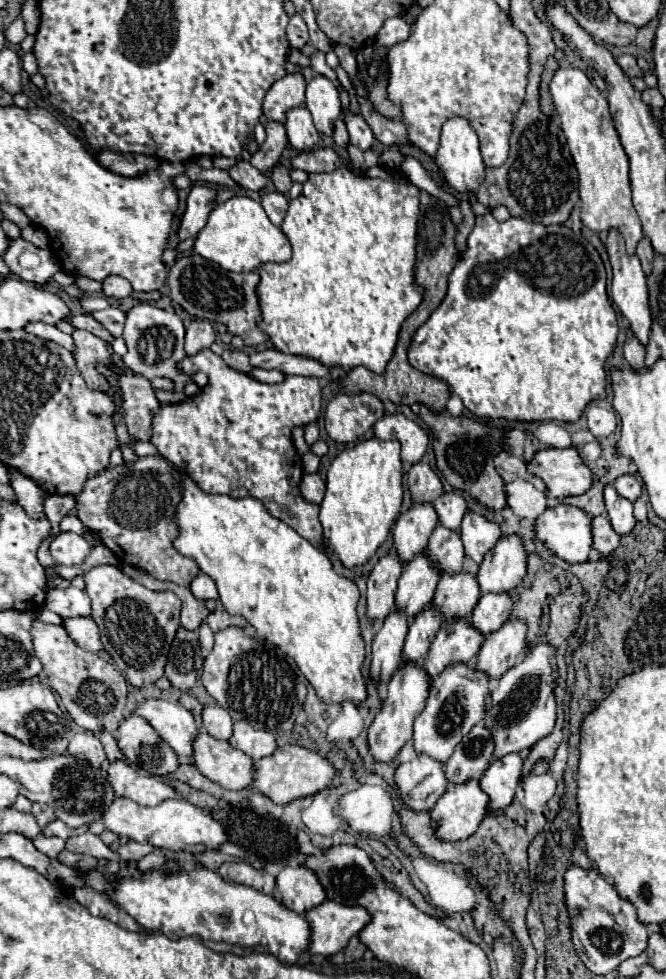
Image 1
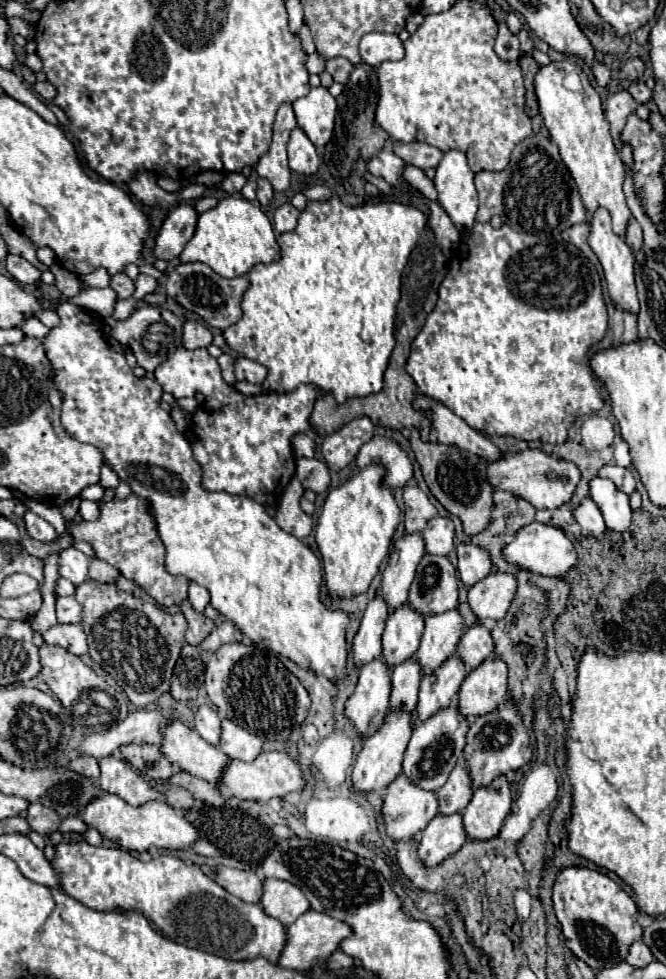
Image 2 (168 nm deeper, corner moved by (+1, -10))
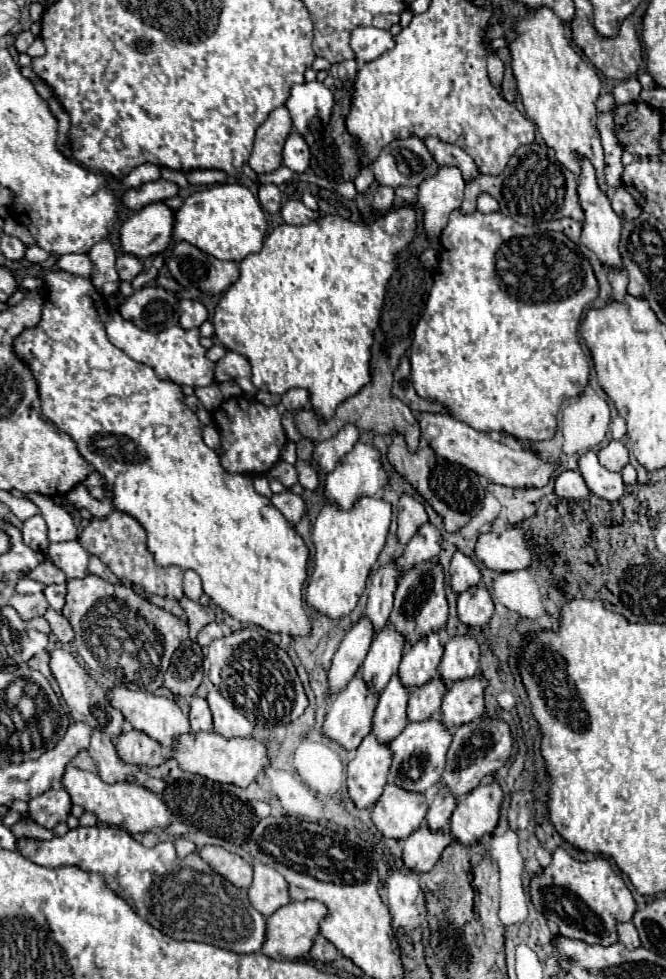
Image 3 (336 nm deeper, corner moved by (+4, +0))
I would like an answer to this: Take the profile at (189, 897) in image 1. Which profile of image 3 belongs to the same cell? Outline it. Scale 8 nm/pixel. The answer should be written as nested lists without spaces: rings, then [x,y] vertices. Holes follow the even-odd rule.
[[[93,826],[93,828],[71,828],[65,836],[57,836],[53,840],[31,840],[31,838],[19,838],[17,842],[19,852],[29,858],[35,864],[41,864],[45,868],[61,868],[61,866],[77,866],[85,872],[97,872],[103,874],[107,884],[123,896],[135,912],[147,920],[151,926],[161,930],[163,934],[175,938],[175,940],[195,940],[205,942],[217,948],[225,948],[237,954],[251,954],[259,952],[265,944],[267,936],[267,922],[263,914],[259,914],[247,896],[247,890],[235,888],[231,882],[221,878],[221,874],[213,872],[207,862],[201,860],[197,852],[191,852],[185,858],[177,858],[175,846],[171,840],[159,842],[153,848],[145,848],[133,836],[121,828],[113,826]]]

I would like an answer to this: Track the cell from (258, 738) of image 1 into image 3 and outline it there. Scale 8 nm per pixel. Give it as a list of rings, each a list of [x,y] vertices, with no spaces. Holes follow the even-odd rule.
[[[211,690],[207,694],[209,708],[213,712],[213,722],[215,722],[215,732],[221,734],[223,738],[247,738],[253,732],[253,724],[233,708],[229,700],[225,700],[219,690]]]

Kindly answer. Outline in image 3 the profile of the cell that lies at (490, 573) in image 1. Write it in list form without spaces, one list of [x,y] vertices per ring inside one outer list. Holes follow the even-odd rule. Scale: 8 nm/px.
[[[485,584],[471,586],[463,594],[459,594],[457,614],[459,614],[459,620],[465,622],[467,626],[481,628],[483,624],[487,624],[491,620],[493,612],[495,612],[493,598],[491,598],[489,588]]]

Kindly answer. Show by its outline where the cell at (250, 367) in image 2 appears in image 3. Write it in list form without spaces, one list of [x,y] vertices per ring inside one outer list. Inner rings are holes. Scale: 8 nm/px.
[[[227,352],[215,368],[215,382],[235,380],[245,394],[253,394],[253,382],[251,382],[251,364],[245,356],[237,352]]]

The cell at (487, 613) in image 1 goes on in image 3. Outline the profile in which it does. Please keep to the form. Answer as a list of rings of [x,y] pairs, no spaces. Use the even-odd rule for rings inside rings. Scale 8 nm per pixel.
[[[451,636],[445,644],[445,654],[439,666],[439,674],[445,684],[471,678],[479,670],[479,644],[473,636]]]

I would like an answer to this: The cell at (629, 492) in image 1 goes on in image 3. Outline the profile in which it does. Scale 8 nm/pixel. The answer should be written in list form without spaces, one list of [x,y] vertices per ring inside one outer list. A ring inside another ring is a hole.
[[[611,440],[605,448],[599,450],[599,462],[601,462],[601,466],[605,466],[607,470],[621,472],[621,470],[629,464],[627,448],[623,446],[623,442]]]

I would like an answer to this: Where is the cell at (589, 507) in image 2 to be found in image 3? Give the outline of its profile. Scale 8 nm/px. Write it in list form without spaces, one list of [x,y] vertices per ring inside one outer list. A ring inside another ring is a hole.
[[[563,472],[555,478],[555,494],[579,502],[579,500],[587,500],[591,492],[579,472]]]

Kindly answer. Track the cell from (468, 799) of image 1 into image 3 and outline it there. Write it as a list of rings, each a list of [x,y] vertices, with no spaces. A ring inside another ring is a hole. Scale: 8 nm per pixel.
[[[421,826],[409,838],[403,840],[405,868],[413,872],[429,872],[451,842],[453,836],[447,830],[433,832],[427,826]]]

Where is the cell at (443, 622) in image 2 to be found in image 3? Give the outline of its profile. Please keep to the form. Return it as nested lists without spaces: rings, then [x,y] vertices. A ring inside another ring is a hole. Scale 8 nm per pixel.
[[[431,632],[415,644],[407,646],[399,666],[399,678],[403,686],[417,688],[429,682],[429,678],[435,678],[441,664],[441,654],[443,644],[439,632]]]

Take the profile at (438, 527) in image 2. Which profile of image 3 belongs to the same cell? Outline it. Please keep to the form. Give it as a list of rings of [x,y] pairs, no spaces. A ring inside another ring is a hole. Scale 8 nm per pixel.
[[[427,522],[421,526],[421,530],[409,540],[403,554],[397,558],[397,566],[405,572],[409,566],[415,566],[417,562],[433,560],[441,552],[441,534],[435,524]]]

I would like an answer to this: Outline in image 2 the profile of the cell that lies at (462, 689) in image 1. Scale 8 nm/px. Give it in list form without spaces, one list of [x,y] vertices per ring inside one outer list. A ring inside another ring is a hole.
[[[452,704],[426,722],[422,722],[414,732],[408,742],[408,748],[404,752],[404,762],[402,762],[402,772],[412,780],[412,784],[436,792],[450,776],[452,768],[462,756],[462,748],[466,744],[466,732],[468,732],[468,722],[466,718],[458,712],[458,706]]]

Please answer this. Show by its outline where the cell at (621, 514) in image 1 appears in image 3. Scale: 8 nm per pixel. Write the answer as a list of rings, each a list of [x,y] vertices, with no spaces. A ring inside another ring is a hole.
[[[595,452],[581,454],[581,458],[579,458],[579,472],[585,478],[589,490],[595,496],[599,496],[601,500],[607,500],[607,502],[615,504],[615,502],[619,502],[623,498],[625,484],[623,484],[621,474],[605,470],[599,464]]]

